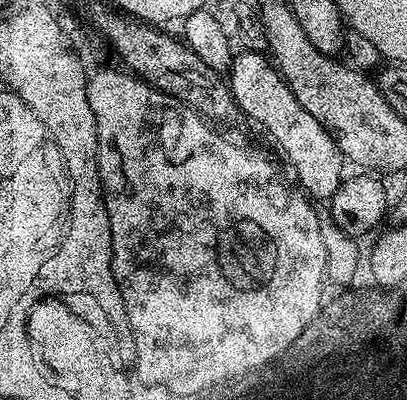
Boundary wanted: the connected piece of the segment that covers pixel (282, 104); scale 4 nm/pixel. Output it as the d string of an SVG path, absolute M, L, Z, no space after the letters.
M238 51L232 59L227 79L241 113L250 121L258 120L269 131L270 138L285 151L286 158L301 179L300 187L314 201L332 200L343 179L343 157L339 146L333 141L331 134L327 134L323 125L312 114L307 114L303 106L299 106L295 94L289 89L289 83L281 77L270 57L260 56L257 52Z

